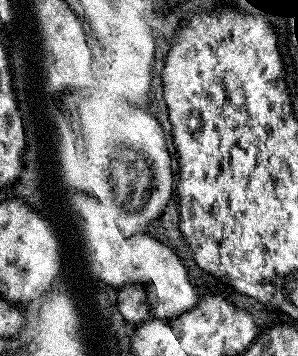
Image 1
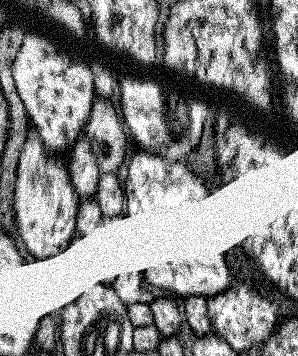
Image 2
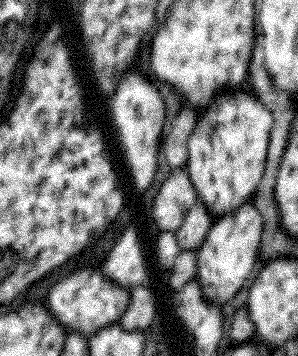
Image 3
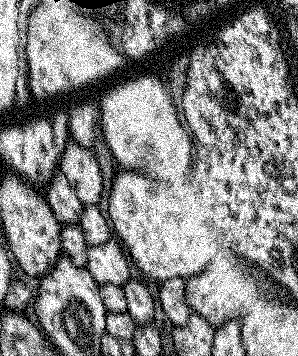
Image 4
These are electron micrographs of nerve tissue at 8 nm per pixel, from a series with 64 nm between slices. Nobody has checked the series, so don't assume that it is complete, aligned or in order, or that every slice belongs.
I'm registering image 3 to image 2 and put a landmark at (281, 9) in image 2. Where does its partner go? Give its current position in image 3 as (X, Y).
(19, 6)

